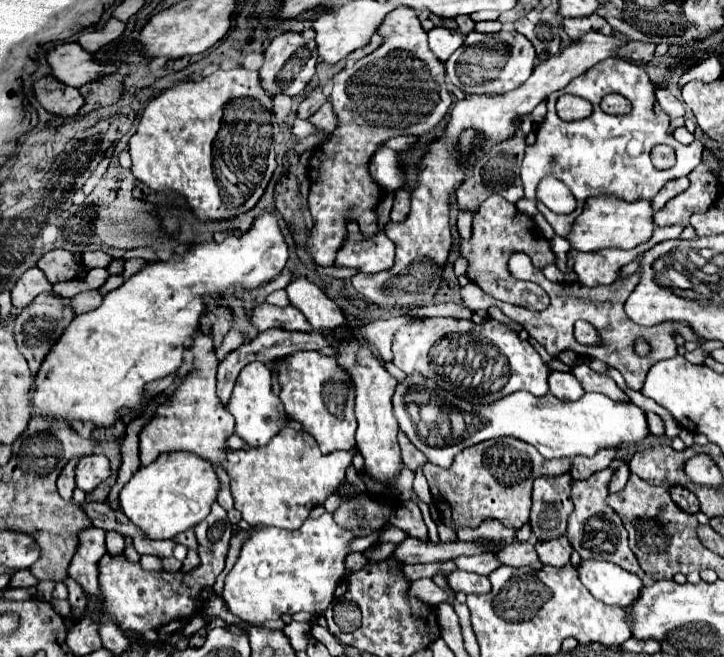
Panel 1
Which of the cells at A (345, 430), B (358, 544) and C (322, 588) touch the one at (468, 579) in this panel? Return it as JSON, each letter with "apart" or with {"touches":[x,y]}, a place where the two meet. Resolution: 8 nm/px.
{"A":"apart","B":"apart","C":"apart"}

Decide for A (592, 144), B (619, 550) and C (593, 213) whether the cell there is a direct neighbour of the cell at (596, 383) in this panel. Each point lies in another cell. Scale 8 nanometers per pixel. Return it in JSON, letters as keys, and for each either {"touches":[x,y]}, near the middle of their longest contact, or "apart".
{"A":"apart","B":"apart","C":"apart"}

